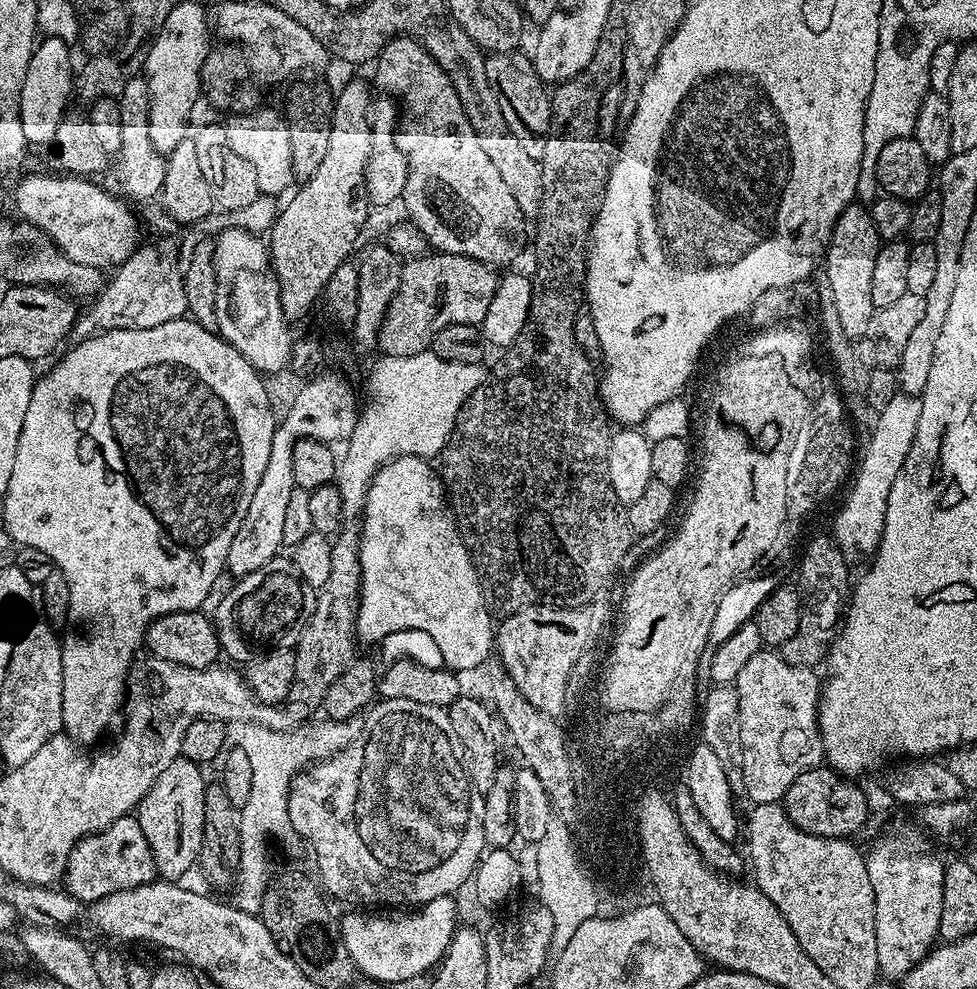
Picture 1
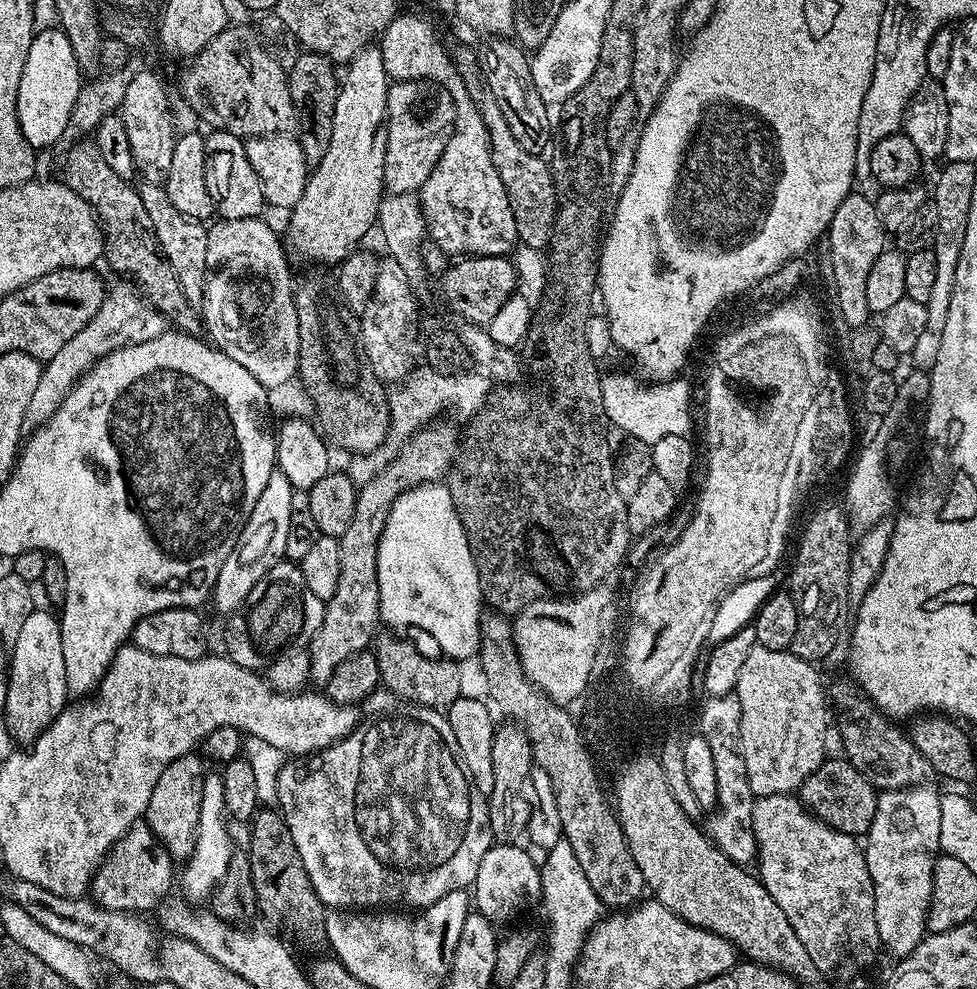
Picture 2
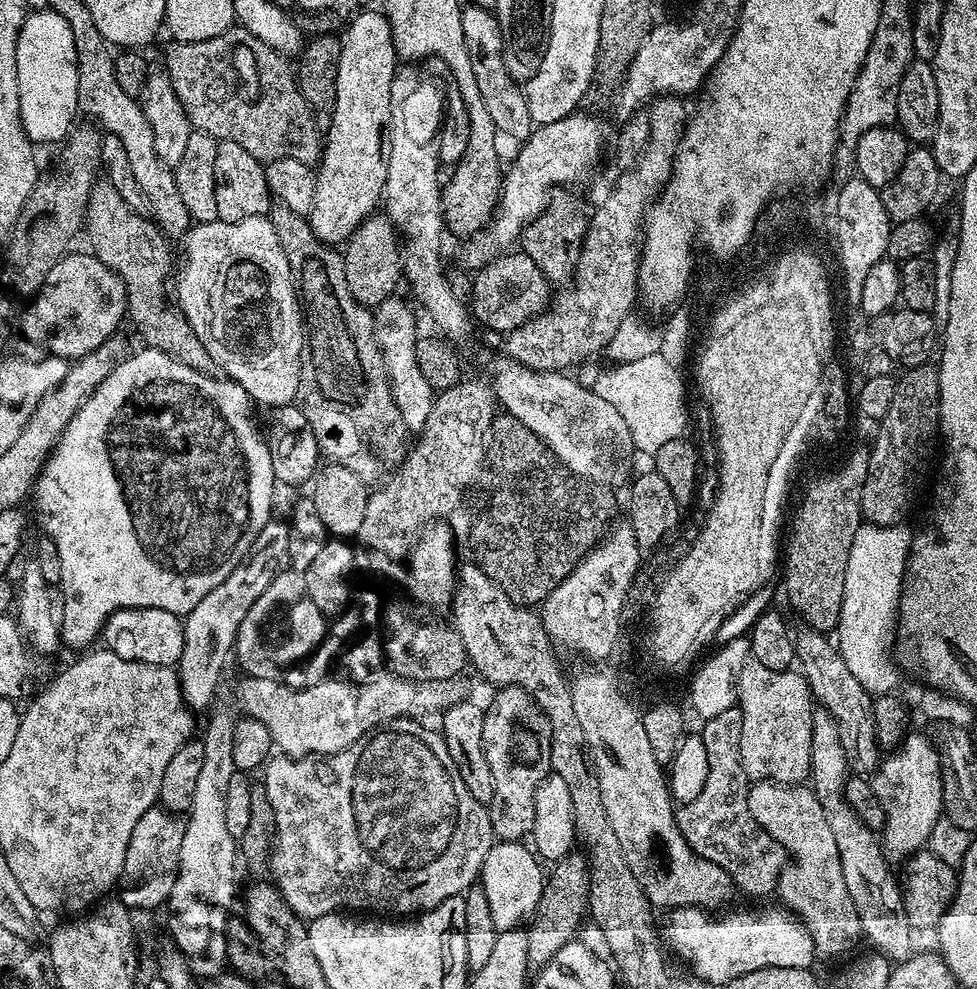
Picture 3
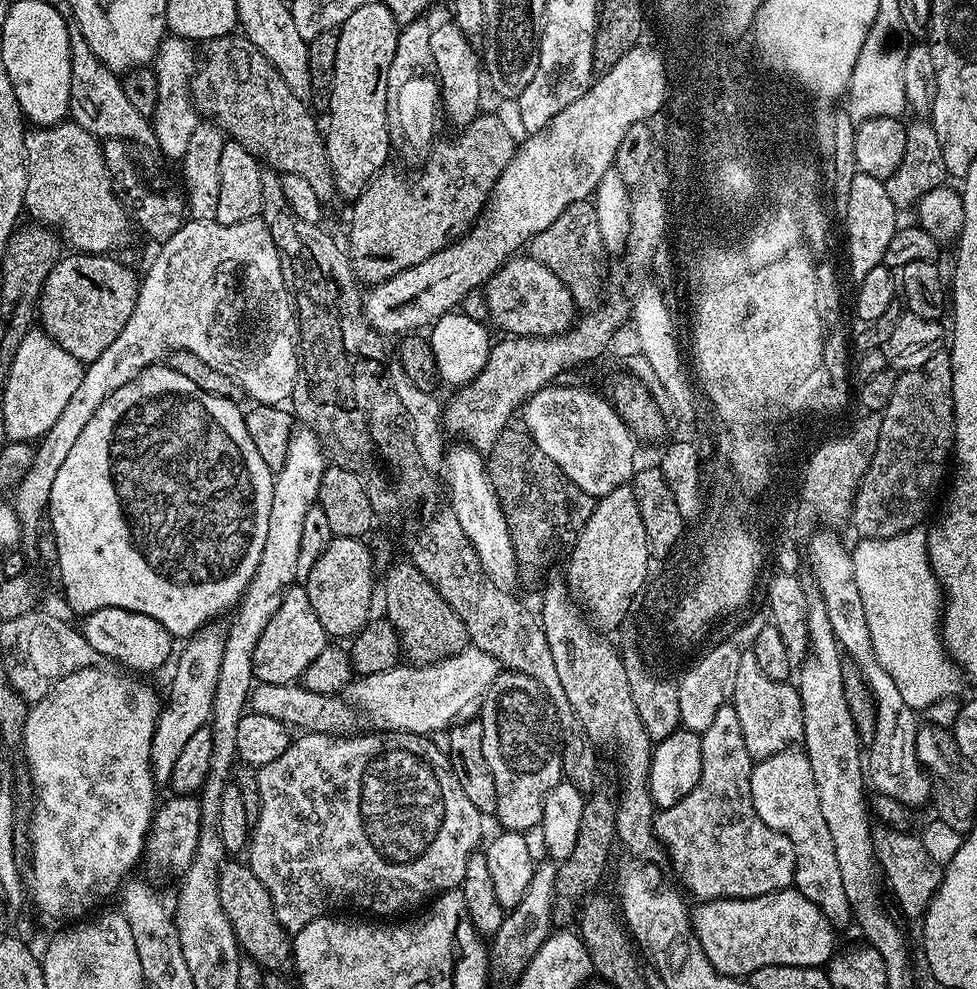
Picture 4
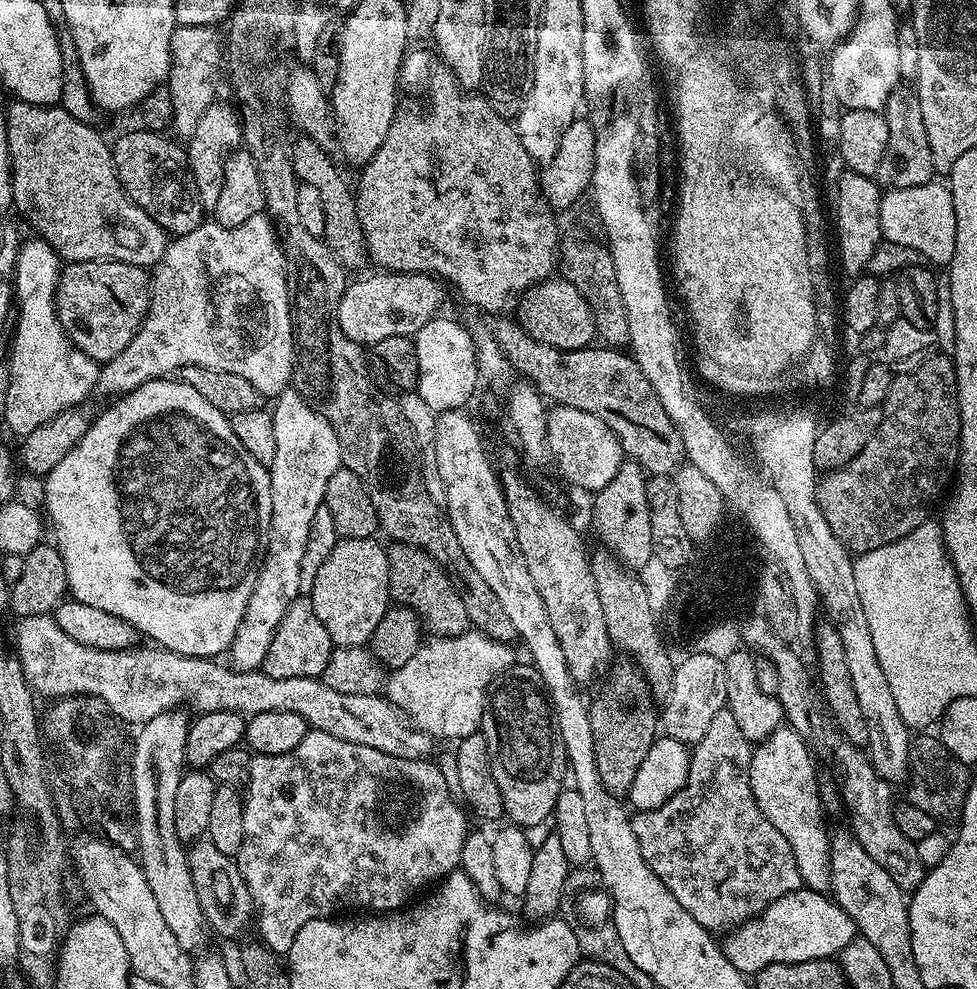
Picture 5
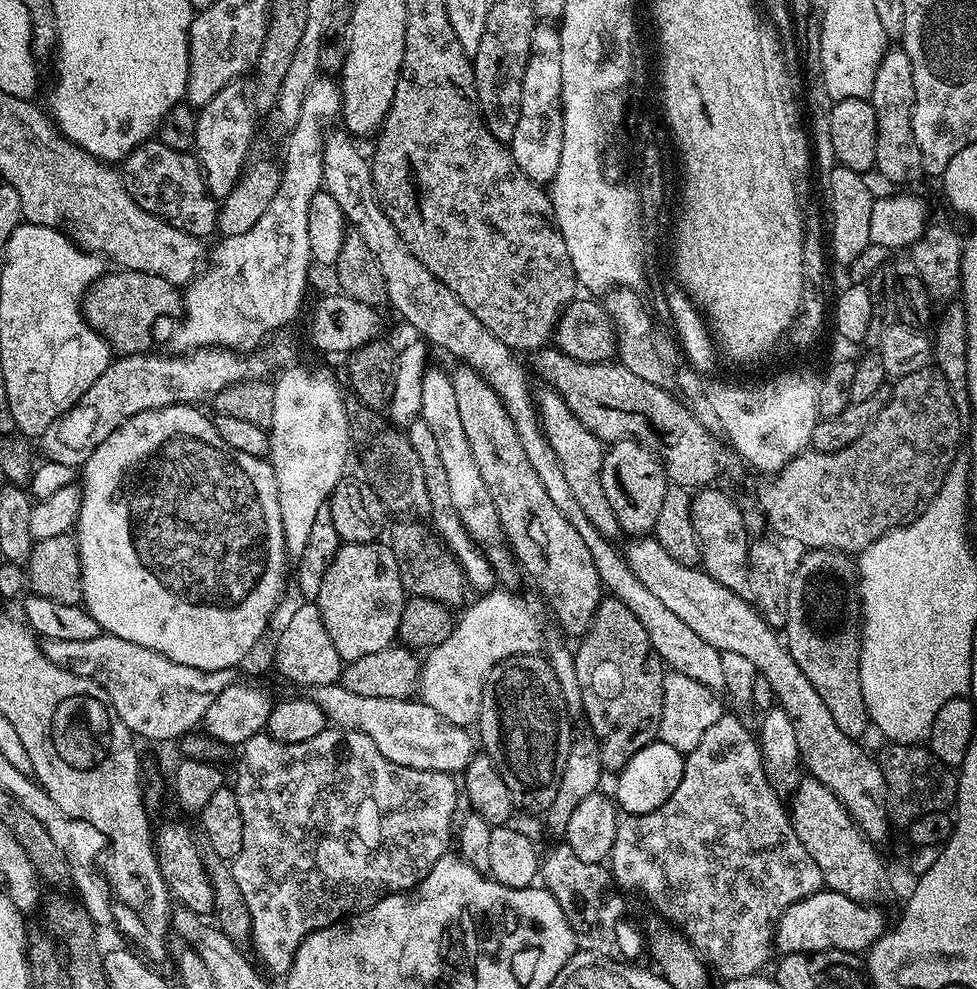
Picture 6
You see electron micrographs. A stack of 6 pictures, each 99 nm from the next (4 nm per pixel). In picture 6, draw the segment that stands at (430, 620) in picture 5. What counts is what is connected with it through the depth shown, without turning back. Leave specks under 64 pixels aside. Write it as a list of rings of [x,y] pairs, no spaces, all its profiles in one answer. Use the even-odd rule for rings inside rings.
[[[400,518],[395,522],[397,524],[393,528],[391,525],[387,529],[386,540],[398,562],[398,574],[405,593],[408,596],[442,602],[453,610],[459,609],[465,603],[464,592],[466,593],[466,581],[460,563],[453,558],[427,523],[416,518]]]

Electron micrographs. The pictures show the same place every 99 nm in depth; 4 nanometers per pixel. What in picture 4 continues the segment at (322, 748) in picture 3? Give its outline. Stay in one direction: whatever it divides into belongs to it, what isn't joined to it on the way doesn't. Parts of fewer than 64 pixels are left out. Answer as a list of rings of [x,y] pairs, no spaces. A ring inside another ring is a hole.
[[[469,646],[458,654],[448,656],[444,660],[435,660],[433,664],[417,664],[415,666],[397,666],[382,674],[370,674],[359,677],[351,685],[350,693],[356,704],[376,723],[375,727],[389,732],[419,732],[421,734],[443,733],[457,722],[473,719],[480,711],[484,695],[498,675],[496,659],[486,654],[481,648]]]

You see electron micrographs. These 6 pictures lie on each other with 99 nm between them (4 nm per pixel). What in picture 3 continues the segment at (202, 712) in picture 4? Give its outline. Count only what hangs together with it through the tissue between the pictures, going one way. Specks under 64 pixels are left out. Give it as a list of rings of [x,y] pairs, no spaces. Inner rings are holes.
[[[270,520],[259,532],[249,558],[241,561],[238,567],[231,571],[230,577],[210,590],[185,617],[182,658],[176,669],[180,678],[180,689],[189,709],[198,712],[205,707],[206,710],[213,703],[211,700],[216,692],[223,665],[231,659],[235,649],[238,626],[258,600],[258,595],[262,594],[273,580],[280,566],[278,564],[283,563],[287,553],[287,523]]]

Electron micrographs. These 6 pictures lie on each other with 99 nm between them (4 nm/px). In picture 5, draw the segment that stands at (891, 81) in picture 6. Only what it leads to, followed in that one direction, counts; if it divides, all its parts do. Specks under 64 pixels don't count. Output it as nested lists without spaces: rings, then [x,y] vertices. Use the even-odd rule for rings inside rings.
[[[897,86],[890,94],[888,105],[883,114],[888,123],[890,138],[886,154],[882,158],[879,175],[884,176],[883,183],[889,189],[918,187],[933,179],[936,167],[930,154],[930,138],[926,138],[926,126],[922,122],[922,106],[915,91],[908,86]]]

